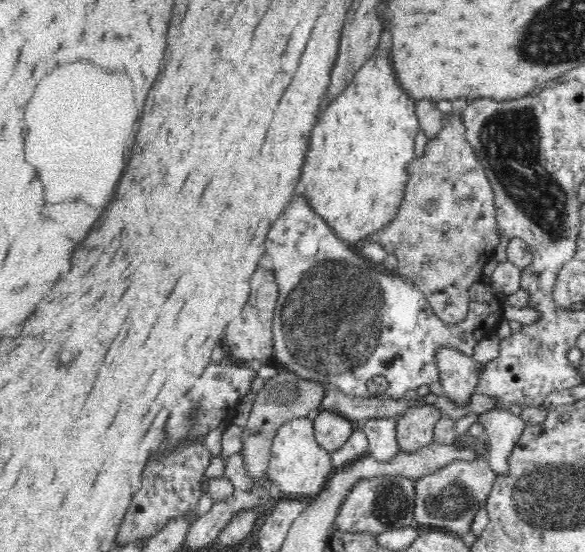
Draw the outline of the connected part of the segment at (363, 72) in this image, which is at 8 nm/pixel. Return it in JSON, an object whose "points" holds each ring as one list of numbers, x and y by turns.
{"points":[[381,54,381,56,366,62,363,68,354,74,352,83,345,88,345,92,342,92,335,102,331,102,331,106,327,106,327,110,323,112,323,118,317,122,317,126,313,126,313,130,310,132,298,181,301,193,306,199,307,204,313,209,313,212,319,215,327,224,329,230,335,233,339,240,347,243,347,246,349,244,357,244,361,240,369,240,375,233,385,229,394,218,397,218,400,206,406,197,408,182,410,181,408,166,411,161,416,161,414,157,415,136,419,134,419,123,415,115,415,105,416,103,403,94,403,90,399,89,399,85,395,82,395,77,392,76,391,65,387,66,387,56]]}

